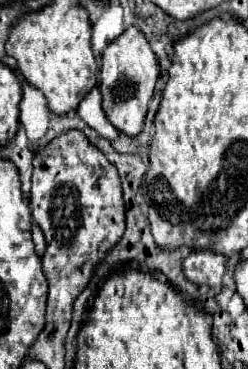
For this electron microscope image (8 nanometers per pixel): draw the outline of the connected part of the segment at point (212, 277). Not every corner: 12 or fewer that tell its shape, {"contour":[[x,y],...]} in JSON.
{"contour":[[190,252],[184,274],[196,286],[222,292],[226,256]]}

